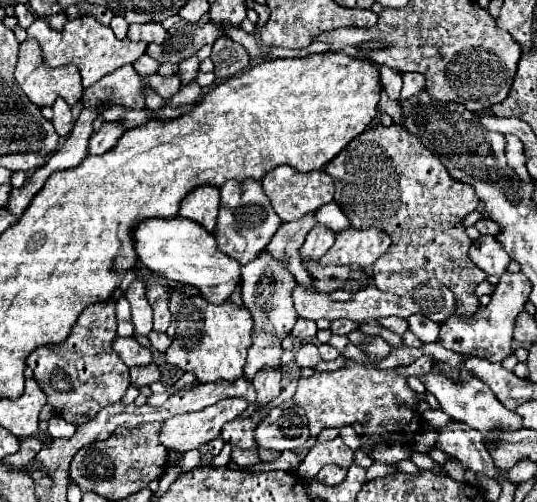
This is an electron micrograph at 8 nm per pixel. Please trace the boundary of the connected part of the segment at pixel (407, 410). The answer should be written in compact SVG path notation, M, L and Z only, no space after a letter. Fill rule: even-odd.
M367 337L359 349L369 357L367 363L349 359L347 367L343 369L333 373L313 373L309 379L299 379L295 401L307 413L311 437L317 437L325 427L345 427L353 423L361 423L365 427L363 437L367 437L367 441L361 441L361 445L379 443L391 433L419 433L423 429L421 417L417 413L419 399L417 393L409 387L407 377L397 375L393 369L375 369L373 365L375 361L389 357L393 347L381 337ZM367 367L375 369L375 373L367 373Z

